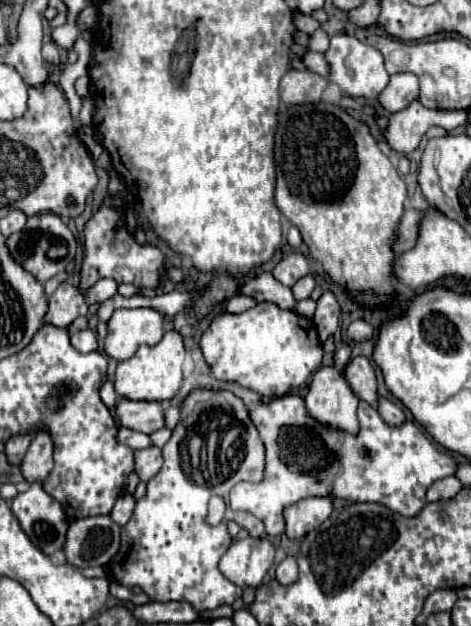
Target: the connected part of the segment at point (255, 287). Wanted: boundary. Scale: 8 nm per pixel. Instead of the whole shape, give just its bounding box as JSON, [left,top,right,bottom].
[237,272,295,310]

